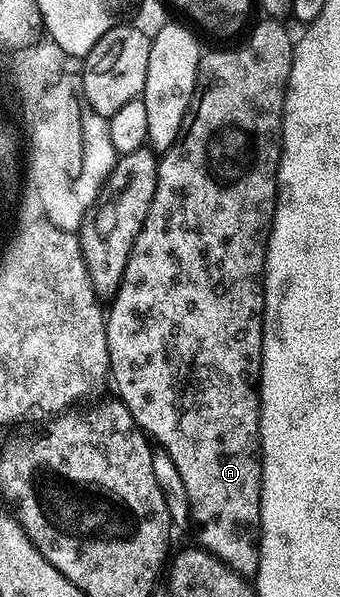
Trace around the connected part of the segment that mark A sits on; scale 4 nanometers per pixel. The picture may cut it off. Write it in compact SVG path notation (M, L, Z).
M264 17L261 18L261 20L261 23L253 29L252 36L250 36L241 47L236 47L233 51L205 50L203 54L201 54L194 97L190 101L188 112L182 121L182 129L174 141L174 145L169 151L165 151L159 156L154 201L150 201L150 213L146 213L146 221L142 225L142 229L138 233L138 237L132 246L130 257L126 261L126 269L124 270L120 287L116 290L116 294L111 296L110 303L112 303L112 308L107 308L105 325L105 337L109 357L108 370L110 372L110 379L112 377L112 383L116 386L117 392L115 391L115 394L118 396L120 402L126 404L130 409L130 413L134 417L134 421L137 425L140 426L140 430L143 431L145 435L155 440L170 457L170 461L174 461L174 465L178 465L178 473L182 477L182 485L186 485L190 523L193 528L196 526L195 542L203 547L205 551L209 551L215 559L222 560L231 571L237 571L242 577L255 576L256 570L258 569L258 561L260 560L260 393L258 384L260 382L260 358L262 357L262 329L264 328L264 252L268 242L268 230L272 227L272 218L276 212L276 174L278 173L278 165L280 164L280 136L284 125L284 90L288 88L288 78L290 77L290 69L292 68L292 52L294 50L294 35L291 35L291 33L283 27L285 24L281 22L281 20L271 17Z

